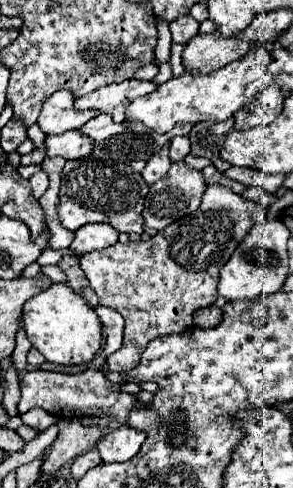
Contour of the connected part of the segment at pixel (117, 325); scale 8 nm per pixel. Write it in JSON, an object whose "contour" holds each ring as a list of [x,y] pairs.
{"contour":[[[97,307],[97,315],[105,327],[105,347],[103,347],[103,355],[109,357],[111,353],[115,353],[121,347],[121,337],[123,337],[123,317],[115,311],[115,309],[107,309],[107,307]]]}

